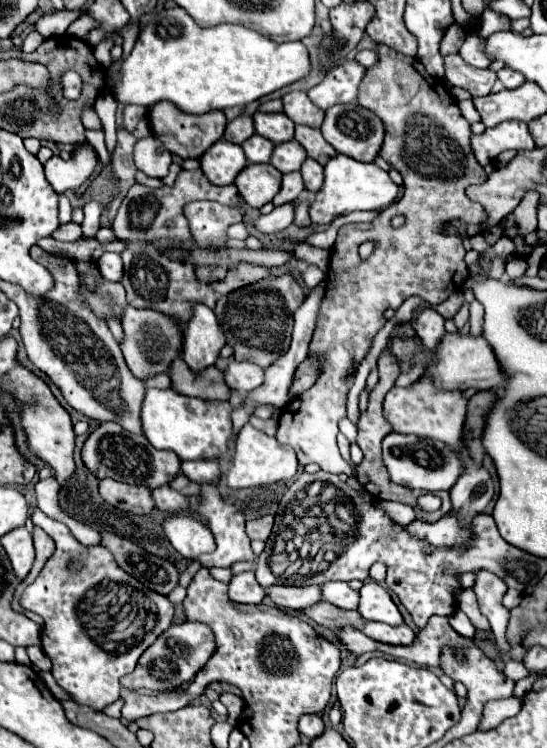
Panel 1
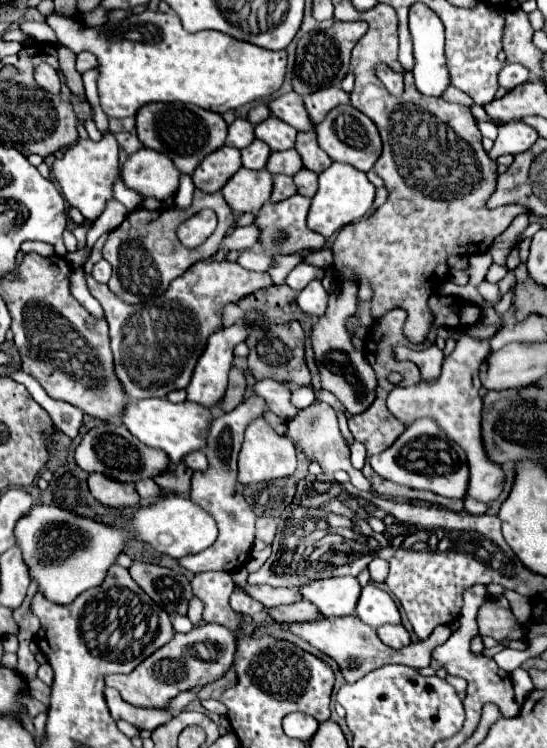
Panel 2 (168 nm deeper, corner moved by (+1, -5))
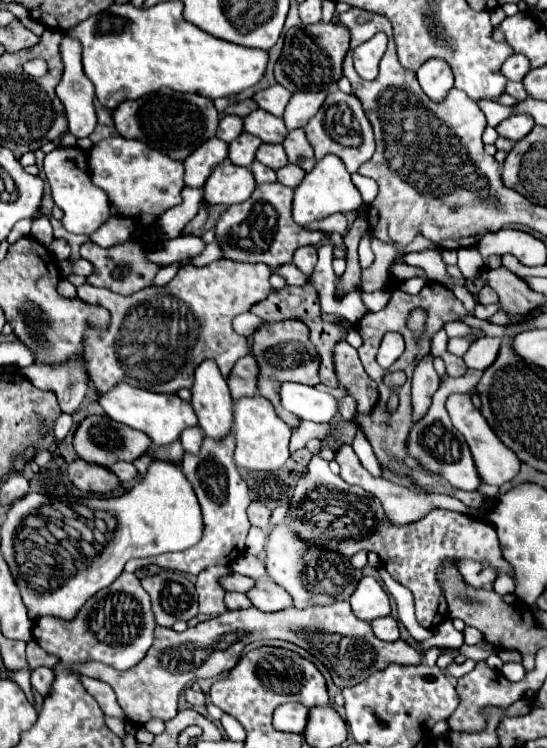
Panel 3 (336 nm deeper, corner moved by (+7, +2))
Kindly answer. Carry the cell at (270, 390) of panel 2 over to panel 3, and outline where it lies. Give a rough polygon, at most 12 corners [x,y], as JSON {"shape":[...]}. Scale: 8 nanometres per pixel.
{"shape":[[301,383],[281,385],[287,411],[315,423],[339,413],[339,399]]}

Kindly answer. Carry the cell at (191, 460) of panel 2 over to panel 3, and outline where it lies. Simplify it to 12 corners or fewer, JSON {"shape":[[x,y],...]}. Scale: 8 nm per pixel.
{"shape":[[195,425],[181,433],[187,453],[199,453],[203,431]]}

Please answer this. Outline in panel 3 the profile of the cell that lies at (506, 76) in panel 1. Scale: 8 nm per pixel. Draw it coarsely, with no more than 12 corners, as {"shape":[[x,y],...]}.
{"shape":[[511,55],[503,63],[503,75],[523,81],[531,65],[523,55]]}

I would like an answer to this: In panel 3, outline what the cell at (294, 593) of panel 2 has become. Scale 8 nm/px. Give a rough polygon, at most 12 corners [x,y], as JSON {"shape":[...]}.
{"shape":[[239,573],[219,579],[225,591],[247,593],[253,579]]}

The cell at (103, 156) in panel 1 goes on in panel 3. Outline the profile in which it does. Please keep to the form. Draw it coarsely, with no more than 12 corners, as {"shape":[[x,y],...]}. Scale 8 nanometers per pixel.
{"shape":[[63,35],[65,73],[57,97],[69,133],[89,137],[97,125],[93,85],[83,73],[81,43]]}

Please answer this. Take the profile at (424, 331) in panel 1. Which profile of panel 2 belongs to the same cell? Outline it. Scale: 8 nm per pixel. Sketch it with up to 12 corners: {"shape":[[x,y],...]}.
{"shape":[[437,344],[413,352],[421,378],[441,372],[443,350]]}

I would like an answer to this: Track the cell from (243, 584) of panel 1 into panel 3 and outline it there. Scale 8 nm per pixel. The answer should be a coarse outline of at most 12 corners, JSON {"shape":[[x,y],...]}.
{"shape":[[225,593],[227,609],[249,609],[245,593]]}

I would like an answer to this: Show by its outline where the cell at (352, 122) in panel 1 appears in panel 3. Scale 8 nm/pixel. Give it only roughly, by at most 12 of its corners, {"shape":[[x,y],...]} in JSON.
{"shape":[[327,93],[305,133],[355,173],[375,153],[359,99]]}

